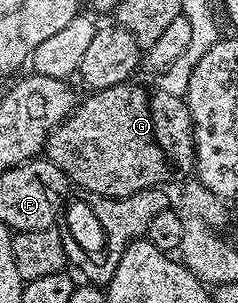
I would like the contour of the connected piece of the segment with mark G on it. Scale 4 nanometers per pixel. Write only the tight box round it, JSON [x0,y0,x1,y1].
[45,81,195,199]

